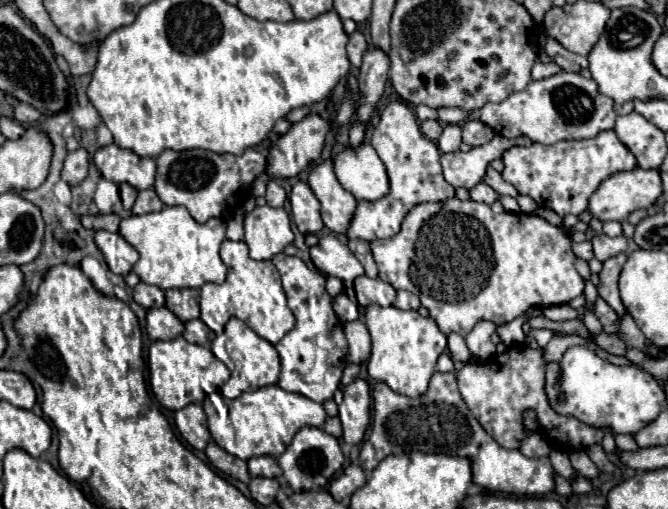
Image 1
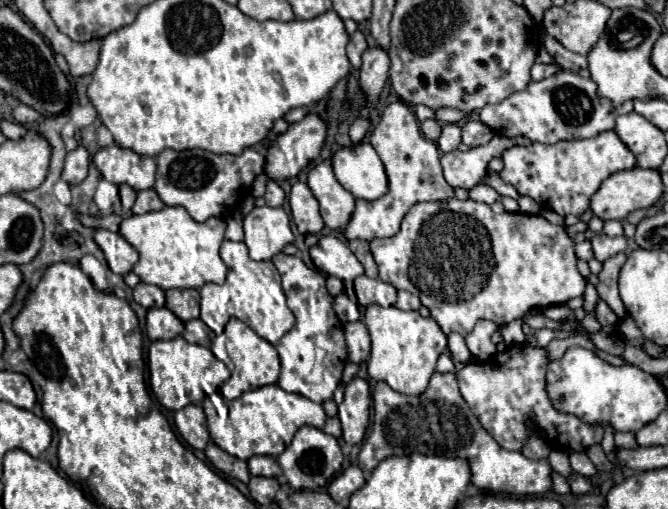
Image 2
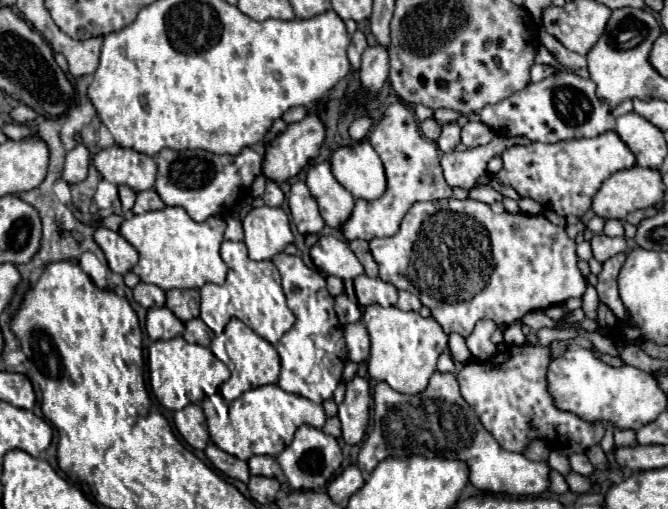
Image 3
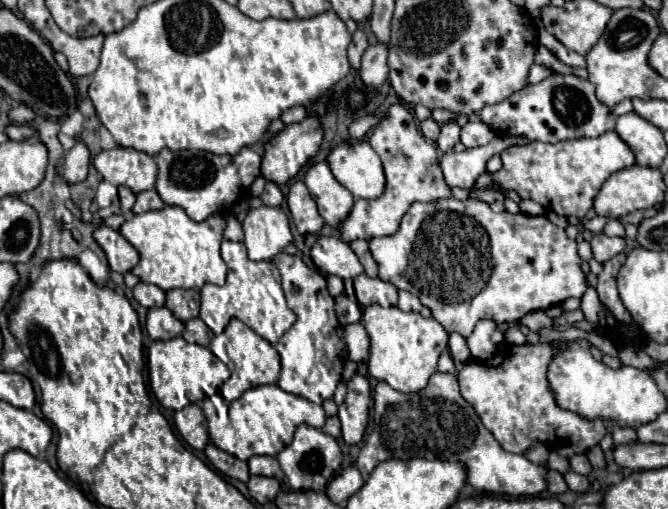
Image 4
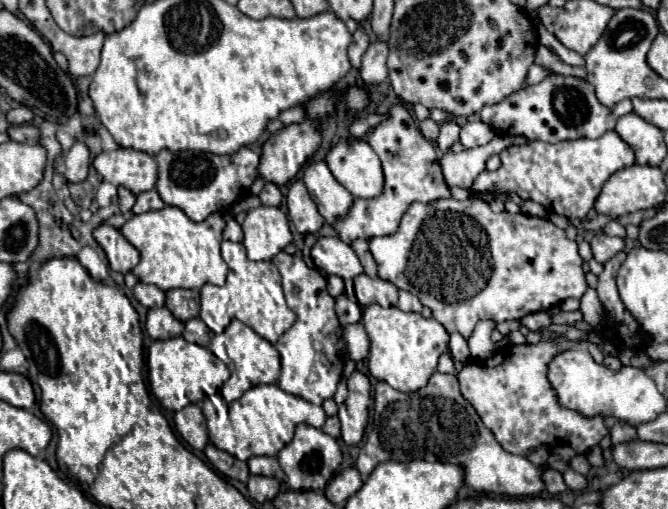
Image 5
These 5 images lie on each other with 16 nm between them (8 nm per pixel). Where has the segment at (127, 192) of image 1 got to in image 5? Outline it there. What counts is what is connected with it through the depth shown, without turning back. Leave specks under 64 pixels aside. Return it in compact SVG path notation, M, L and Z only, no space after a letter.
M120 186L118 188L118 198L120 198L120 210L122 210L122 214L130 214L130 210L132 210L132 206L136 202L136 196L128 188Z

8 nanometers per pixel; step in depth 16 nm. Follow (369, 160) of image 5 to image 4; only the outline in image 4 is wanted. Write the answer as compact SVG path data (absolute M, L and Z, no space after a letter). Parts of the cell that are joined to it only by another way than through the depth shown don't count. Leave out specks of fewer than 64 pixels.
M362 140L352 144L340 144L328 156L328 164L336 180L354 198L378 198L384 192L386 178L382 162L374 148Z

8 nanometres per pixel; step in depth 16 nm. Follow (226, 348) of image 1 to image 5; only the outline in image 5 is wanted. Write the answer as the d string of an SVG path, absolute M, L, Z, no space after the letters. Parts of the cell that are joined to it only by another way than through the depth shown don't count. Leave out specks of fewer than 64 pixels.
M232 320L224 332L214 334L209 349L219 360L230 366L232 371L234 370L234 375L230 375L226 384L220 389L222 397L228 402L240 398L246 390L250 390L254 386L278 382L278 376L280 376L280 354L278 354L278 350L240 320Z

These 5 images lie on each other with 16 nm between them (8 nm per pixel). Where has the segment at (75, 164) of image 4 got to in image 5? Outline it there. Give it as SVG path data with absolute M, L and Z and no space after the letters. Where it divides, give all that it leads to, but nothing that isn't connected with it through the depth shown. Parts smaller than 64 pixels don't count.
M76 142L66 154L64 154L64 178L66 182L82 182L88 176L90 168L90 152L84 142Z

